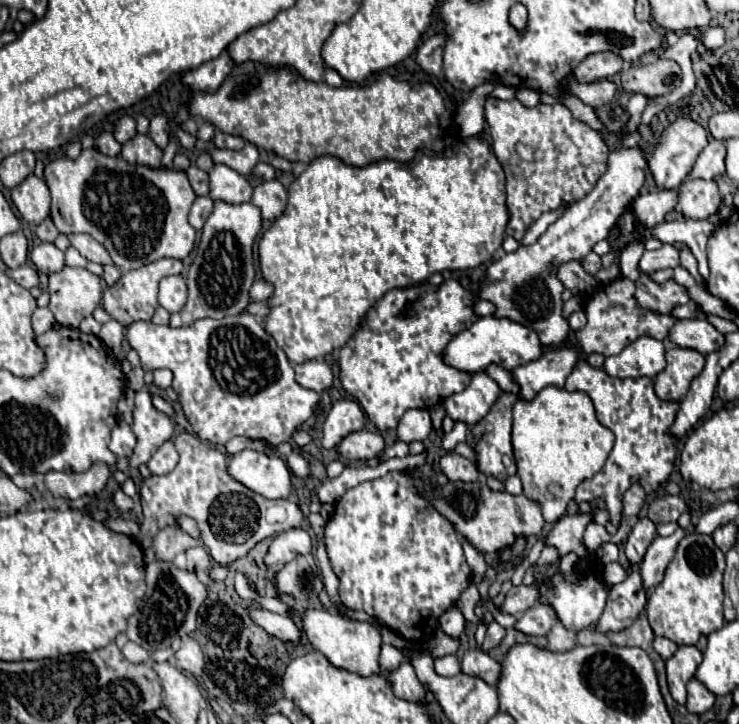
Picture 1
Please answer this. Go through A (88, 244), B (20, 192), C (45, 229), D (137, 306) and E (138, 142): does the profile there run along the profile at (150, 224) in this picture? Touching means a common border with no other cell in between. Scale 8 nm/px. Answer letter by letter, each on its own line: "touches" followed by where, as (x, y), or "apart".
A: touches (98, 242)
B: touches (49, 195)
C: touches (54, 225)
D: touches (153, 262)
E: touches (137, 164)

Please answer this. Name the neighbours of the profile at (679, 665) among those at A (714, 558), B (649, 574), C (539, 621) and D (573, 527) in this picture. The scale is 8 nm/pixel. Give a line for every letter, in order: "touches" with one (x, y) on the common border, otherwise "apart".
A: touches (686, 644)
B: apart
C: apart
D: apart

